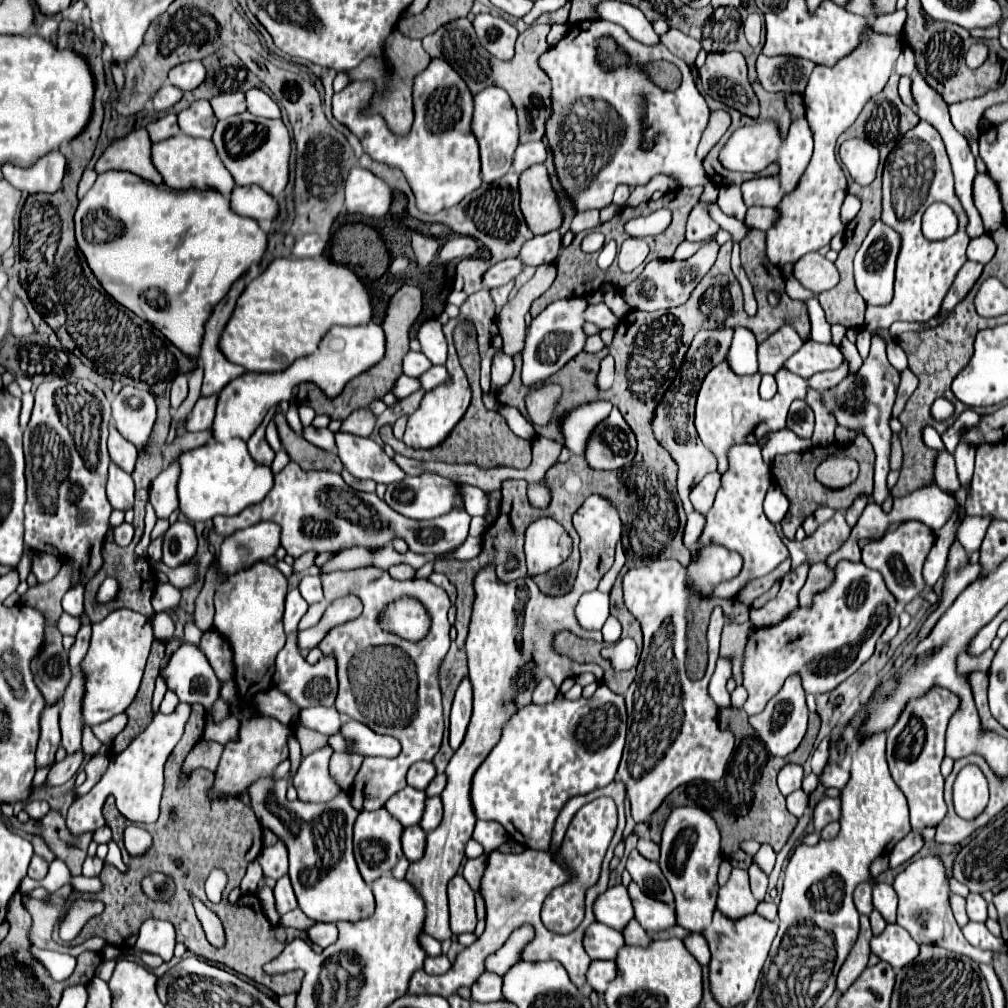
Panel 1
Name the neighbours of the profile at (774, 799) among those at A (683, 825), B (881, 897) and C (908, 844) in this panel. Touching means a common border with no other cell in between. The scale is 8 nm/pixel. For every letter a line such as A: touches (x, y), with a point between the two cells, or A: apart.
A: touches (711, 818)
B: apart
C: apart

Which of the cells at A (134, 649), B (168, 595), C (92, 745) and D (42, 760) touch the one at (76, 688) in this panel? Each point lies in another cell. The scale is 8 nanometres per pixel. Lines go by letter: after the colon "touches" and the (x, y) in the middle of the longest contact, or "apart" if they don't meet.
A: touches (83, 695)
B: apart
C: touches (81, 736)
D: touches (59, 725)

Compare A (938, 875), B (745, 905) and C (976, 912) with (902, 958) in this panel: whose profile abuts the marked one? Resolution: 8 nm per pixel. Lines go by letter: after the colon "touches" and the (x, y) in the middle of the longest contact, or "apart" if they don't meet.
A: touches (908, 933)
B: apart
C: apart

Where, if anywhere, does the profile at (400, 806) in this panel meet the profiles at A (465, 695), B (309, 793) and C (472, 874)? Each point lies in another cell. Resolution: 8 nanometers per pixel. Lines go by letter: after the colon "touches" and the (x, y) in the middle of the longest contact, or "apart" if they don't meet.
A: apart
B: apart
C: apart

